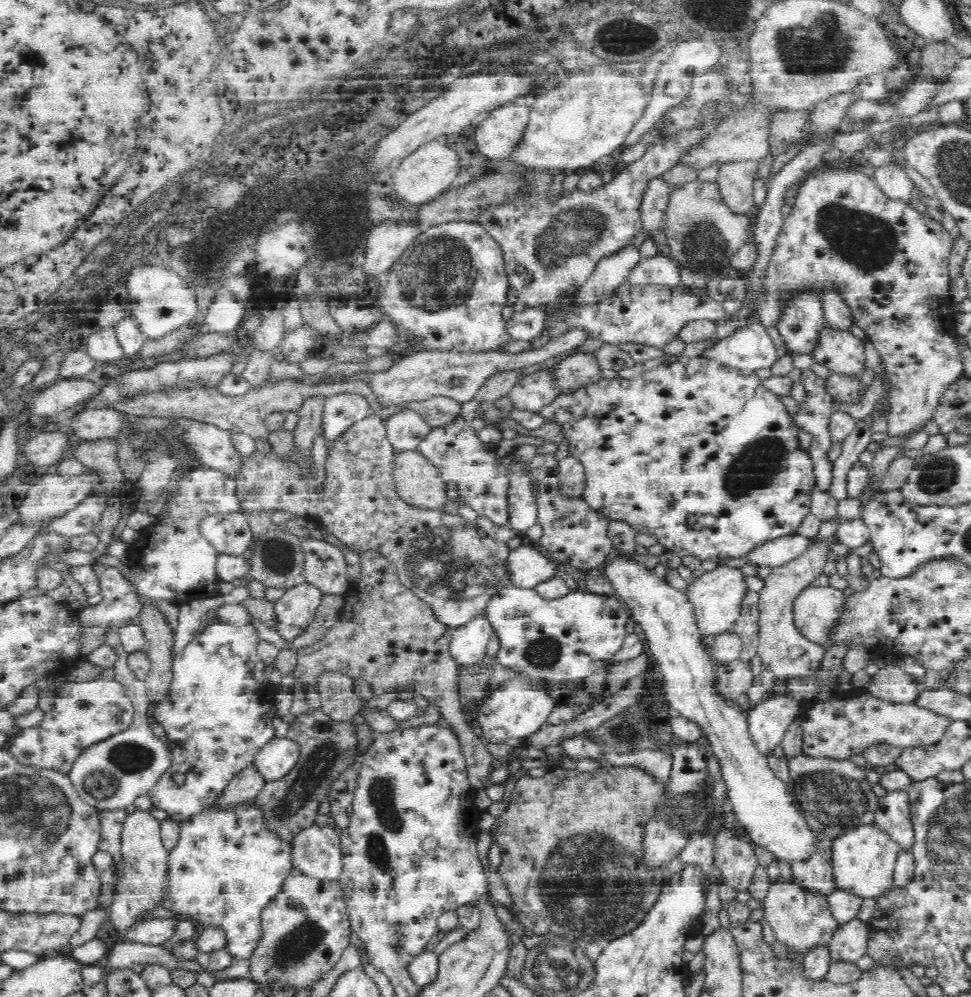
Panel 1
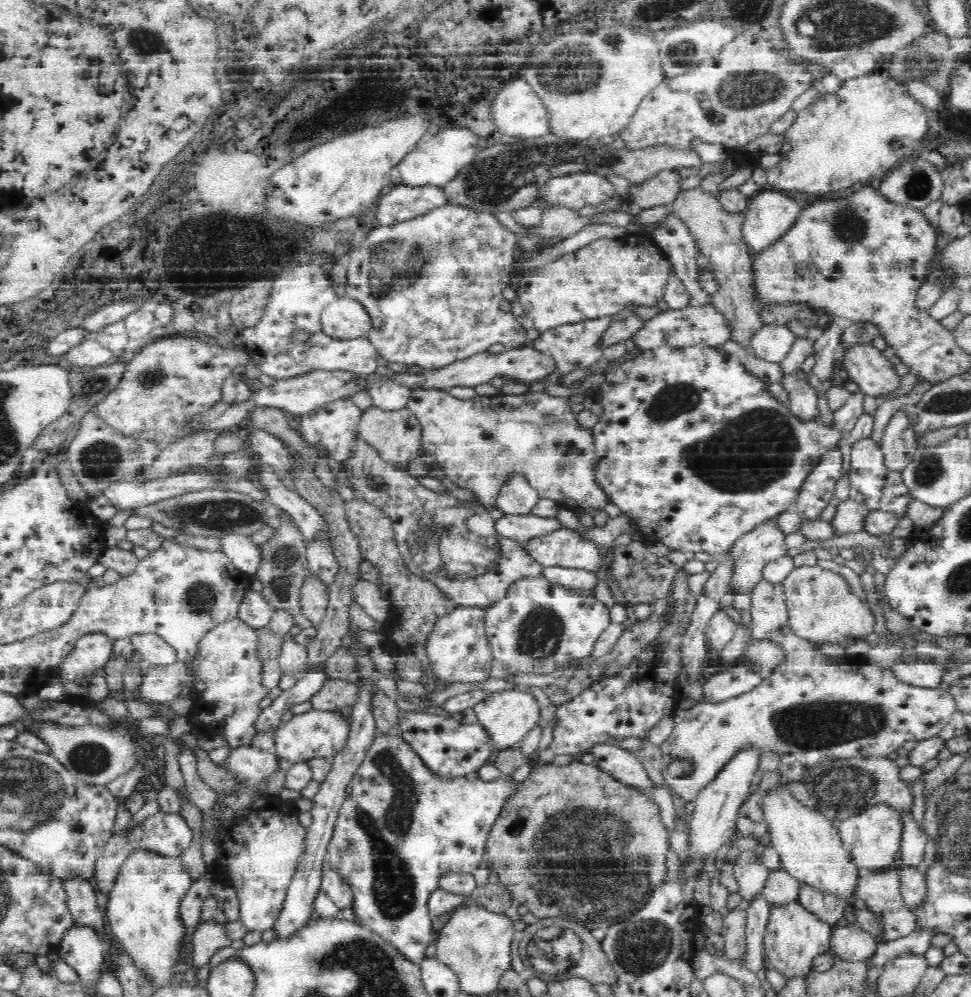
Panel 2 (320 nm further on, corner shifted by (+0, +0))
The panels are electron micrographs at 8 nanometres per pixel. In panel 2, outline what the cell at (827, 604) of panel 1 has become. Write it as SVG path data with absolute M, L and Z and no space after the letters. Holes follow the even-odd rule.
M796 567L786 577L783 590L788 612L788 625L796 637L814 644L831 643L842 647L863 641L872 636L876 626L875 616L867 604L851 592L849 584L841 576L822 567Z

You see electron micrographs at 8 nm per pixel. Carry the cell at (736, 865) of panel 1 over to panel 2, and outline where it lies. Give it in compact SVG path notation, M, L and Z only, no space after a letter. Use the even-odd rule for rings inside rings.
M750 854L739 855L733 863L733 876L739 884L740 896L750 901L762 892L771 871Z

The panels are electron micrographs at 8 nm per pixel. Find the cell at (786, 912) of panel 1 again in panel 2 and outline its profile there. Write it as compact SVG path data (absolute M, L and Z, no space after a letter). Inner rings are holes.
M797 900L774 904L771 908L766 934L764 934L764 955L767 956L770 966L788 979L802 972L808 972L812 970L814 958L831 952L832 927L833 925L824 922L824 919L816 916Z

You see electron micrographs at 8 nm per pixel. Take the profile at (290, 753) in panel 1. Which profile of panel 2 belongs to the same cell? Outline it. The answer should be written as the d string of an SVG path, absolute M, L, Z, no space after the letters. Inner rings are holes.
M313 710L304 716L294 715L292 720L282 724L276 732L273 732L274 748L272 752L281 763L288 763L289 766L307 762L312 758L331 759L344 748L349 733L349 725L343 720L341 714Z

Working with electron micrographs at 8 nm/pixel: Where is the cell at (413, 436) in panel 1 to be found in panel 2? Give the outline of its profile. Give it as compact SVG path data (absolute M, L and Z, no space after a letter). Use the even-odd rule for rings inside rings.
M390 381L374 383L368 393L374 407L386 413L399 413L400 410L407 409L408 404L412 402L413 394L408 388L390 383Z

